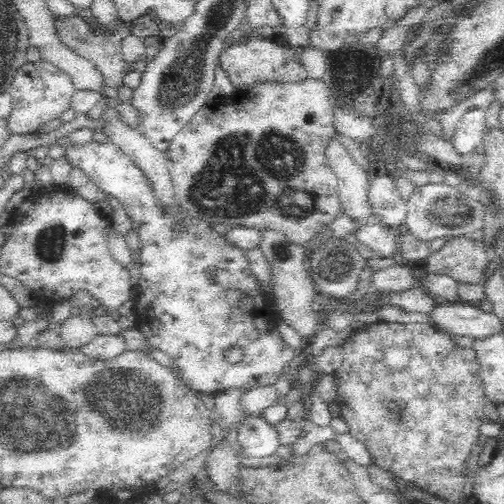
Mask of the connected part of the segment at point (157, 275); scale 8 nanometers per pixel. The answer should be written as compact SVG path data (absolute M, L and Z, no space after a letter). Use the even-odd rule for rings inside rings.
M104 141L103 144L94 142L88 146L78 148L68 146L66 147L66 153L69 163L72 167L81 168L86 173L86 176L88 176L90 181L99 187L100 191L105 192L105 194L110 194L110 196L114 196L114 198L119 200L124 210L126 210L128 218L130 218L132 231L138 232L140 238L138 249L140 254L140 256L138 256L138 258L140 258L140 279L139 285L136 288L137 293L135 297L134 316L137 318L137 322L134 326L144 335L144 337L146 337L146 339L148 339L148 343L150 343L152 348L162 351L174 361L174 364L180 368L184 381L186 381L194 391L206 392L214 396L230 389L242 391L245 393L255 388L272 387L273 384L276 384L276 382L278 382L278 380L280 380L280 378L286 374L286 372L290 372L290 386L296 384L298 380L298 371L300 368L310 365L310 349L308 345L305 344L305 342L302 343L301 348L296 350L296 348L292 348L292 346L289 346L283 341L281 334L276 329L278 318L276 316L277 311L273 306L273 301L271 300L271 296L265 292L262 285L252 273L252 270L250 269L250 262L248 262L247 251L243 248L238 248L238 246L235 244L232 244L227 239L226 235L222 235L214 231L214 228L209 222L192 216L178 202L176 202L175 205L174 203L164 204L161 201L161 198L155 193L152 181L149 178L146 178L145 172L141 168L138 168L138 165L133 164L133 162L128 157L124 156L124 154L122 154L118 148L112 146L112 144ZM209 268L214 268L214 276L212 276L212 278L207 276L206 270ZM231 345L238 345L244 350L244 358L236 365L228 365L223 358L223 351ZM294 360L303 361L301 366L298 367L298 371L294 370L292 372L292 370L290 370L290 362L294 362Z

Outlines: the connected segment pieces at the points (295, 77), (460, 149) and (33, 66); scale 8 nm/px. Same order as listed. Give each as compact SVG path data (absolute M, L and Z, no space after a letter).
M260 35L243 37L236 43L224 48L219 55L219 64L225 70L227 78L233 86L242 86L243 93L249 93L254 88L253 82L261 83L267 81L302 81L307 78L306 69L297 63L294 58L293 49L289 44L278 45L271 38L262 38Z
M471 107L460 117L451 138L452 150L458 156L468 156L483 144L486 130L486 110Z
M41 60L39 63L24 63L16 71L10 89L7 91L11 96L13 107L7 118L7 125L14 135L37 134L43 126L52 120L58 120L62 112L70 110L71 96L76 92L71 78L60 72L53 64Z

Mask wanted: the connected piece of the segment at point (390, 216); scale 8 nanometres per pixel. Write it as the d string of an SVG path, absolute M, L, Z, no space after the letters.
M376 173L371 177L369 199L373 206L374 217L378 218L384 227L397 232L406 222L407 201L393 180L393 175Z

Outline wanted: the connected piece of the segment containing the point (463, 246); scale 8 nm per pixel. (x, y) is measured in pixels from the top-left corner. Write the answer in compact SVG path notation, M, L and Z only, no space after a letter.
M470 236L448 237L444 245L427 258L426 271L450 276L459 284L483 285L490 261L491 256L483 242Z

